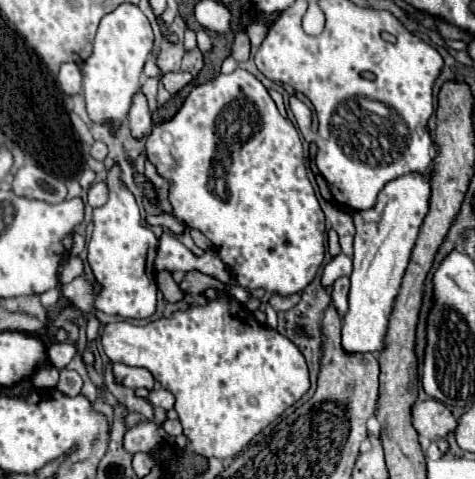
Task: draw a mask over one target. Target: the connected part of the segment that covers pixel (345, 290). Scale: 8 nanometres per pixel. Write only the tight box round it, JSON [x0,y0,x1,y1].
[333,277,349,317]

